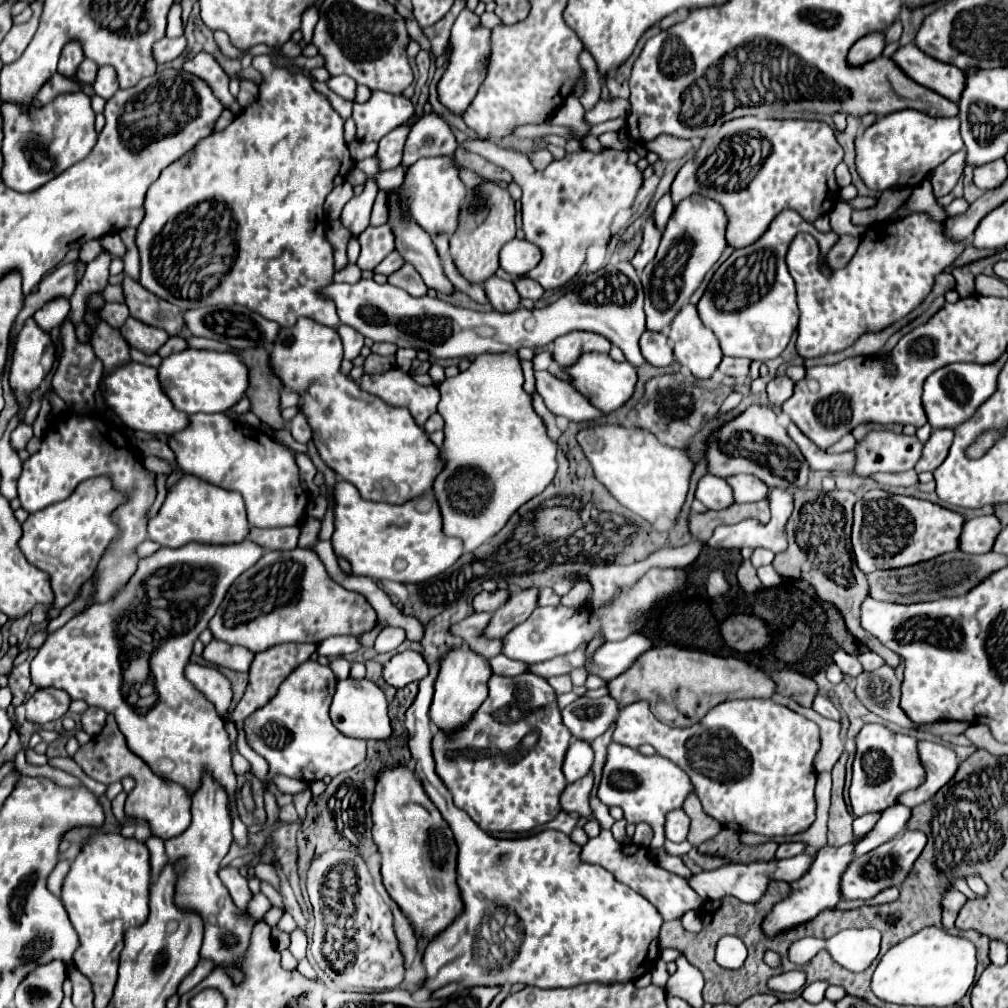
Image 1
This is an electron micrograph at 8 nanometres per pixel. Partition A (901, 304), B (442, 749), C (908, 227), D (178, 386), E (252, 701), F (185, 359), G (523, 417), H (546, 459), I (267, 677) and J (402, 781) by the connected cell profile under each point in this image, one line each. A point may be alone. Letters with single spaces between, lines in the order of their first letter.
A C
B
D F
E I
G H
J

